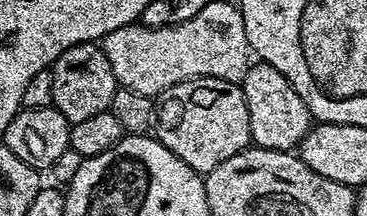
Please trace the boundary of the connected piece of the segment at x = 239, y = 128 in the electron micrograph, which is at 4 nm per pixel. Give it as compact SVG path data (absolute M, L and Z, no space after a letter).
M213 76L178 82L159 97L154 136L178 158L182 158L182 162L186 162L186 166L190 166L195 172L206 174L222 166L226 158L234 158L234 154L243 152L252 144L250 114L246 110L243 87L239 83Z

